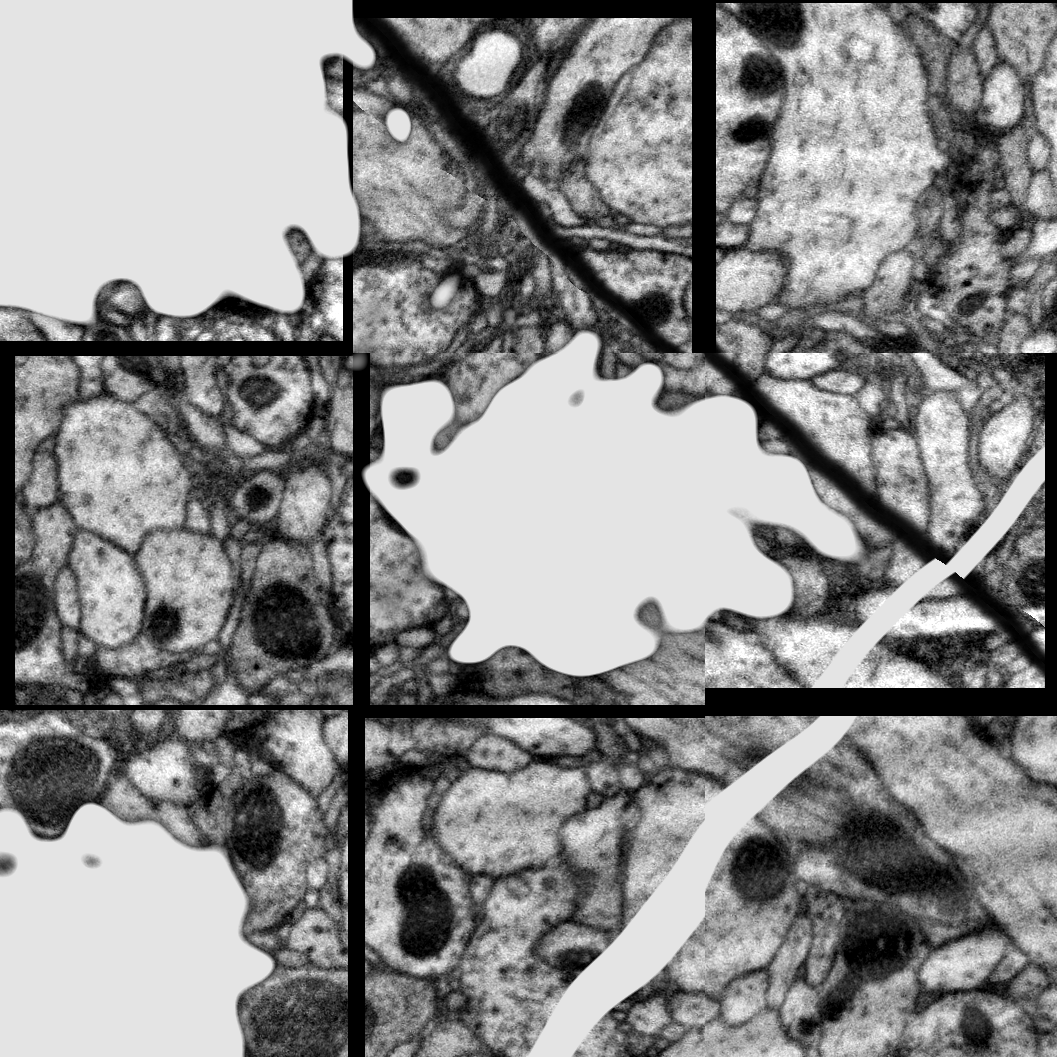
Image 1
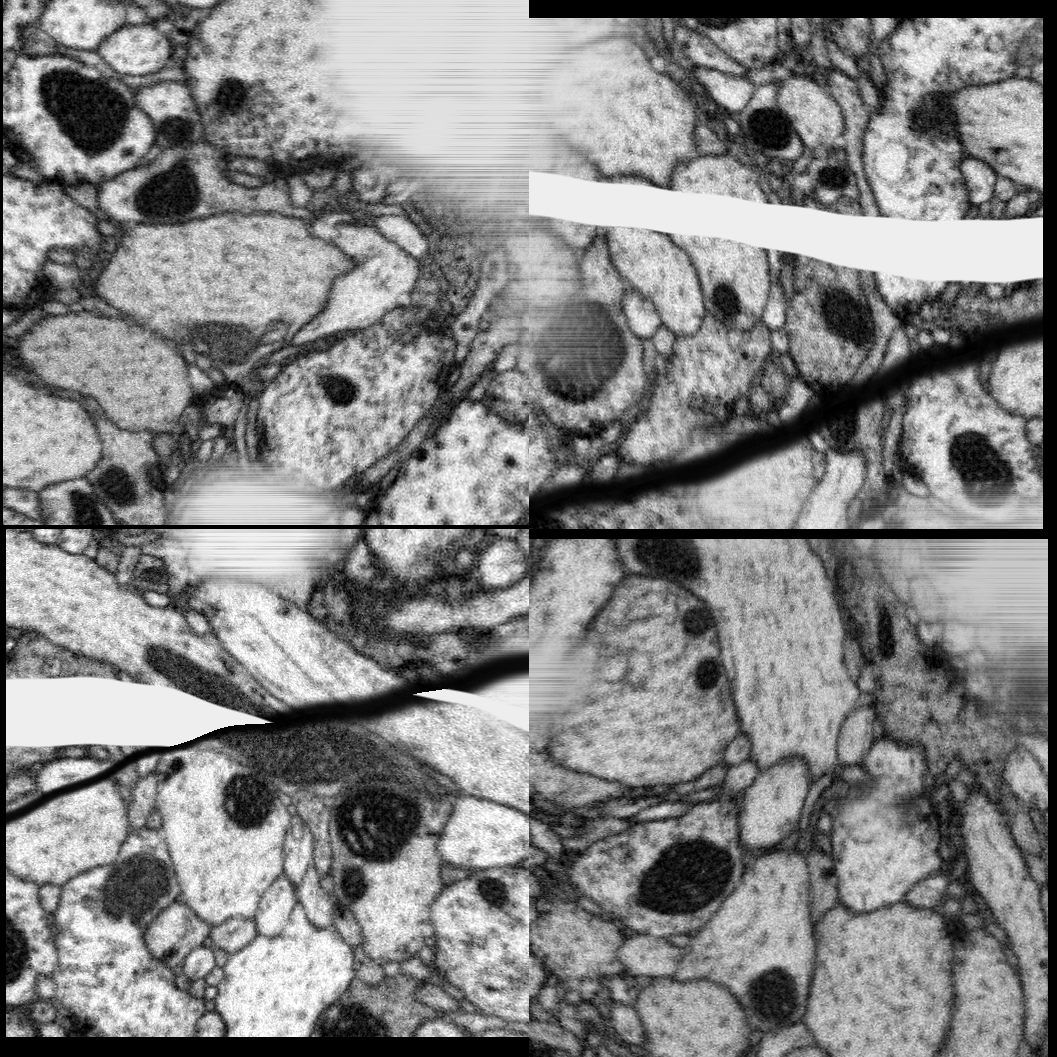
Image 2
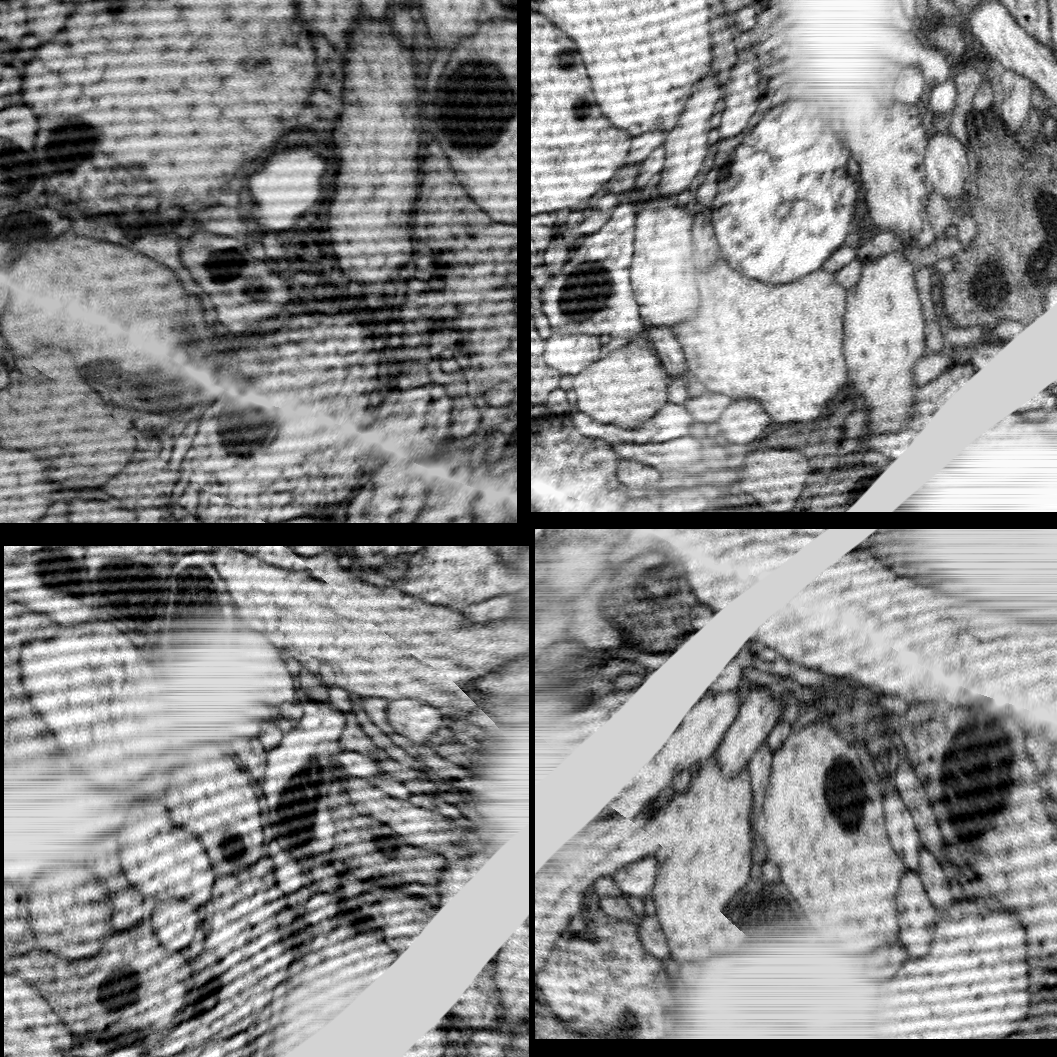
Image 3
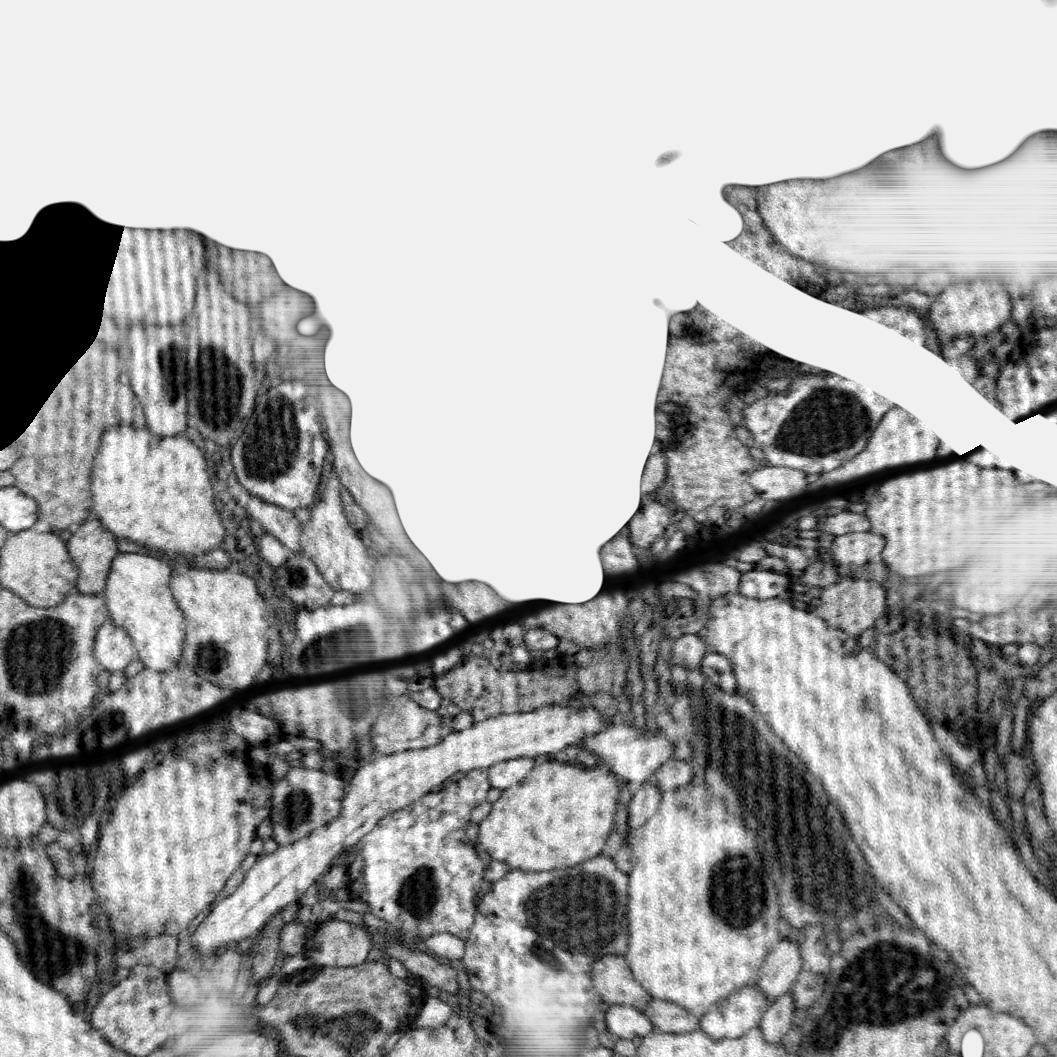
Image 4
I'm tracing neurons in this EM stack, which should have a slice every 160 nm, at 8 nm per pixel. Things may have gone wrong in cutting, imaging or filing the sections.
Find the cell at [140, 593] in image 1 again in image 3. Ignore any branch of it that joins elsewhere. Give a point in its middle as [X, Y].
[150, 847]

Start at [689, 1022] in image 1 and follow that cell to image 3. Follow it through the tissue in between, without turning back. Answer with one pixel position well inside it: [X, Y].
[884, 964]

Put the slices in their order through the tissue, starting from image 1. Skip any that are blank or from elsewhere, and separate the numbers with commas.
1, 2, 4, 3

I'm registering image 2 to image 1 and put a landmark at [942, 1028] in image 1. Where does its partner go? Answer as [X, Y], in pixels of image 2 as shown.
[470, 915]

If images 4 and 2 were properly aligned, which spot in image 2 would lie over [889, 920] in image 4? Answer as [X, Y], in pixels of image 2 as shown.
[361, 748]

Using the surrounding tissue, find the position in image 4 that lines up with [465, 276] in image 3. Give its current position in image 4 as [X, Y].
[709, 359]

